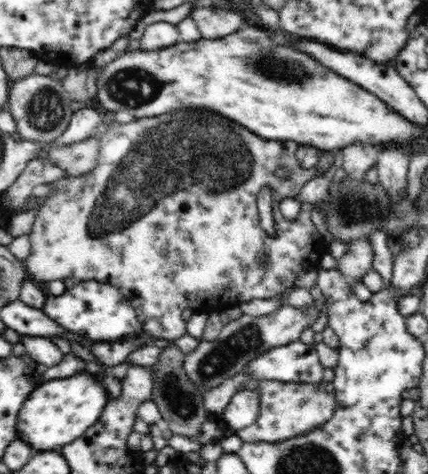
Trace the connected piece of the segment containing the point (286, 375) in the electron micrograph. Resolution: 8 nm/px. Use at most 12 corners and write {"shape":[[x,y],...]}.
{"shape":[[299,339],[264,352],[245,372],[254,379],[322,383],[313,344]]}

